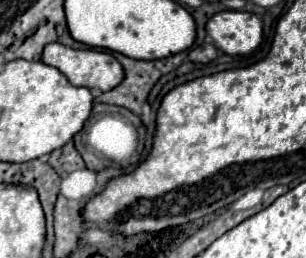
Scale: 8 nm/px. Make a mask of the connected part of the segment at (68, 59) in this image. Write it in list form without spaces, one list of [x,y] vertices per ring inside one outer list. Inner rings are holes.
[[[52,42],[46,44],[42,52],[42,62],[58,68],[74,86],[100,88],[104,92],[118,86],[124,78],[120,62],[106,50],[78,50]]]

